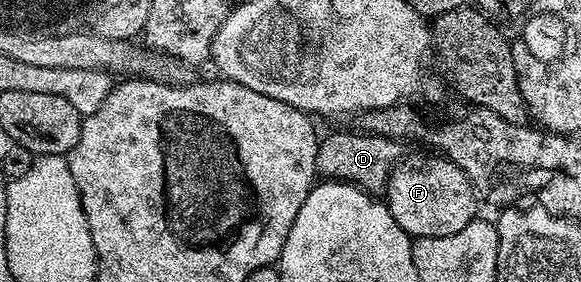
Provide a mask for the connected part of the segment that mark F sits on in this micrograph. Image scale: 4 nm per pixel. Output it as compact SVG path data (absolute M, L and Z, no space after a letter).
M442 155L423 157L420 161L396 164L387 180L385 204L401 227L412 239L416 237L440 237L457 235L461 227L476 220L477 194L471 180L451 161Z

